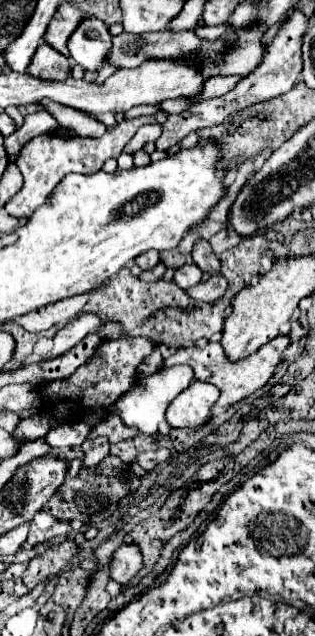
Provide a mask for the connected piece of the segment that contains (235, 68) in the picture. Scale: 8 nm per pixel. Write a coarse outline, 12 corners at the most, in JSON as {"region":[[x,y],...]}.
{"region":[[245,29],[225,65],[209,65],[205,77],[247,77],[263,61],[267,29]]}

